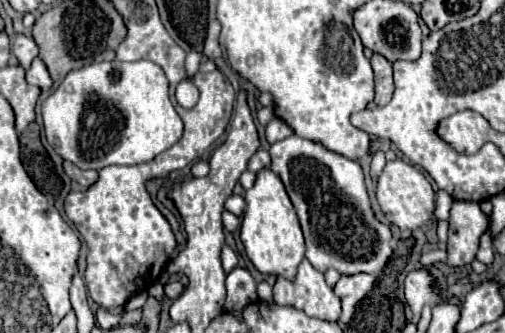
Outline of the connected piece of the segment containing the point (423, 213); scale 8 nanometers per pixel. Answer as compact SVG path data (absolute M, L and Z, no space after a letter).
M400 158L394 162L388 162L384 166L382 176L378 178L376 194L378 194L378 202L380 202L386 218L402 230L416 230L416 228L424 226L436 208L436 192L434 192L432 184L428 182L428 178L414 164L404 162Z

